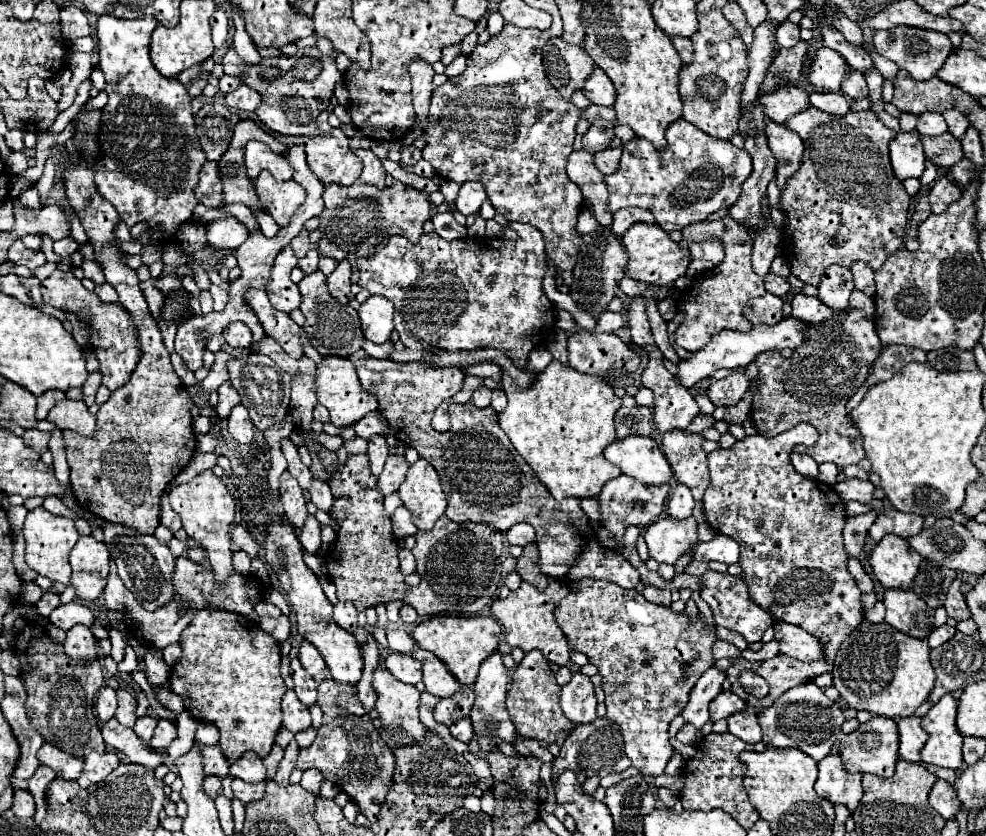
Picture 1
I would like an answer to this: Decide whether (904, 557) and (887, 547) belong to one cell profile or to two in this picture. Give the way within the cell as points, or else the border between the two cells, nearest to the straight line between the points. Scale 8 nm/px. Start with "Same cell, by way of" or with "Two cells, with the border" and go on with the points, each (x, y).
Same cell, by way of (895, 551)

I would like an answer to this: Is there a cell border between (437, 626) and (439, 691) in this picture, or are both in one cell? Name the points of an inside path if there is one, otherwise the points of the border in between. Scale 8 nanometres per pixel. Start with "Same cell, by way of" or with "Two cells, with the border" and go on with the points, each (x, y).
Two cells, with the border (416, 647), (431, 651), (436, 657), (442, 659), (448, 666), (450, 673), (453, 673), (461, 680), (463, 685)

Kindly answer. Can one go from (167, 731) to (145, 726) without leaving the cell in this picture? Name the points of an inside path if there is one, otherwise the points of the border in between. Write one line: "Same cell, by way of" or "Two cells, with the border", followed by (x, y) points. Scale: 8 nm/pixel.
Two cells, with the border (149, 745), (150, 739), (152, 738), (154, 731), (156, 730), (156, 725), (158, 725), (159, 720)

